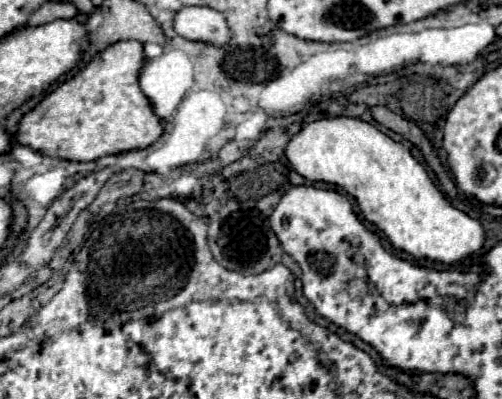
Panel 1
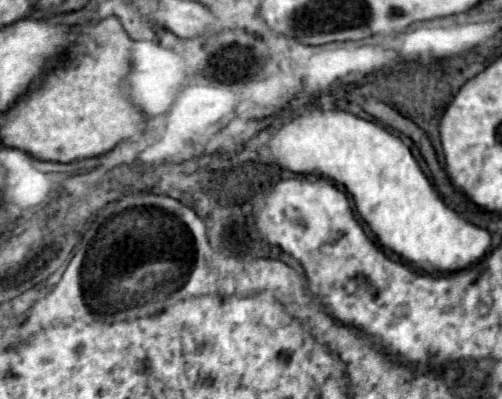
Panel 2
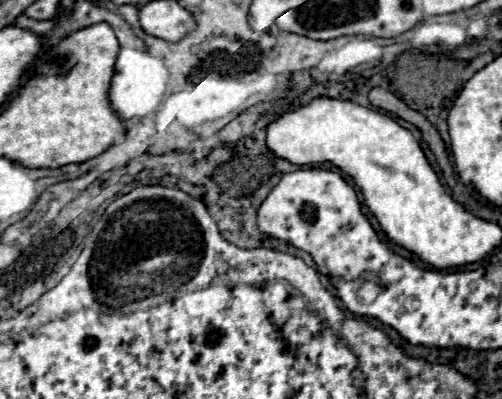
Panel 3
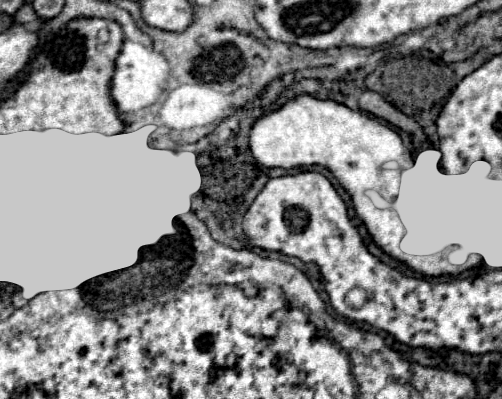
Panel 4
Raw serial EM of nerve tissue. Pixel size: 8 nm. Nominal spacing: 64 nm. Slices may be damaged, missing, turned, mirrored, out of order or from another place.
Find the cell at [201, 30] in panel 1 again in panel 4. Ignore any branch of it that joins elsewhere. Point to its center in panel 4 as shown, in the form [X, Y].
[169, 10]

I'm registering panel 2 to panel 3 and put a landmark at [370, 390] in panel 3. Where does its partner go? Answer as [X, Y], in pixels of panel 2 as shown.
[361, 397]

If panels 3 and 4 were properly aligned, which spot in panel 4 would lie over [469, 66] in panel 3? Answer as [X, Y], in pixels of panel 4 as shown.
[460, 73]

